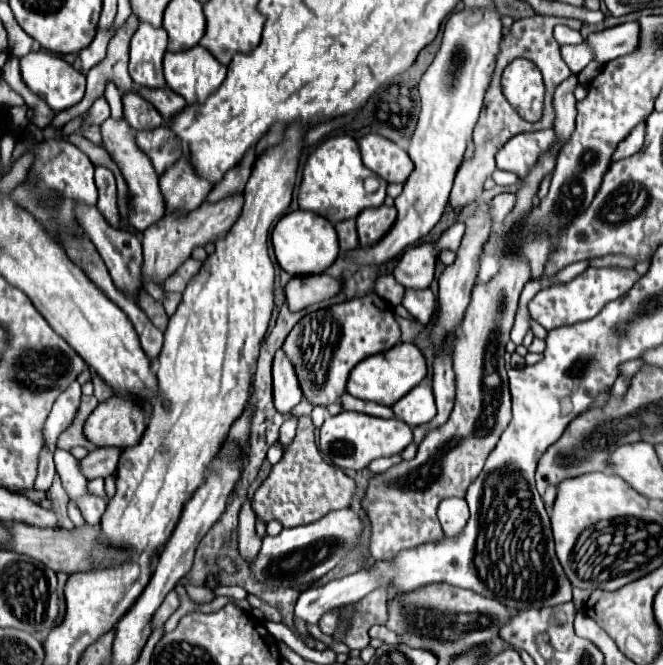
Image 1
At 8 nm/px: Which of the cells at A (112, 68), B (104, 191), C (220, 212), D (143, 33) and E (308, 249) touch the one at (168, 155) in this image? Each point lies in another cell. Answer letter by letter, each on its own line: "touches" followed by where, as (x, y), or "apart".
A: apart
B: apart
C: apart
D: apart
E: apart

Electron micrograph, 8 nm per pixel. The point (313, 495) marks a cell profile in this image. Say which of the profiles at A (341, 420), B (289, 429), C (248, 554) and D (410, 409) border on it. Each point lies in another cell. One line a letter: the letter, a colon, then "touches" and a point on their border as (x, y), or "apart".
A: touches (330, 462)
B: touches (295, 433)
C: touches (252, 510)
D: apart

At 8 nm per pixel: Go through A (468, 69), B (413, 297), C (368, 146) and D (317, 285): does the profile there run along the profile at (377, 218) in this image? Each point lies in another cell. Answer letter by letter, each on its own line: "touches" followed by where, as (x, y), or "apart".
A: touches (385, 234)
B: apart
C: apart
D: apart

